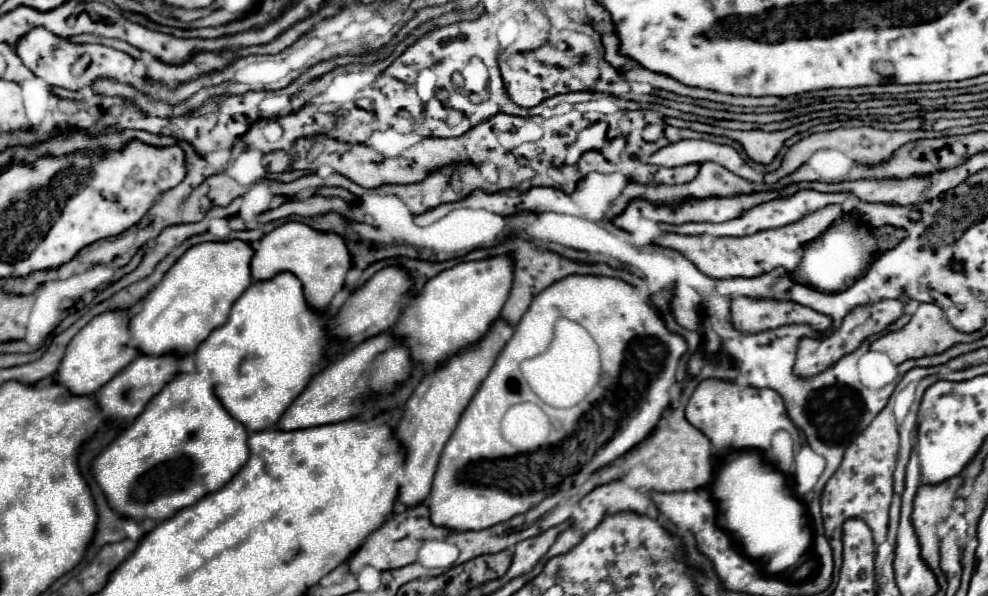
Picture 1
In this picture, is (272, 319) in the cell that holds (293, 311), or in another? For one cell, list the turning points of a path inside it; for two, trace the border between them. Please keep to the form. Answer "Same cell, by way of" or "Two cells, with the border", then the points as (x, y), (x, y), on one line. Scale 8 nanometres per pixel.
Same cell, by way of (280, 312)

